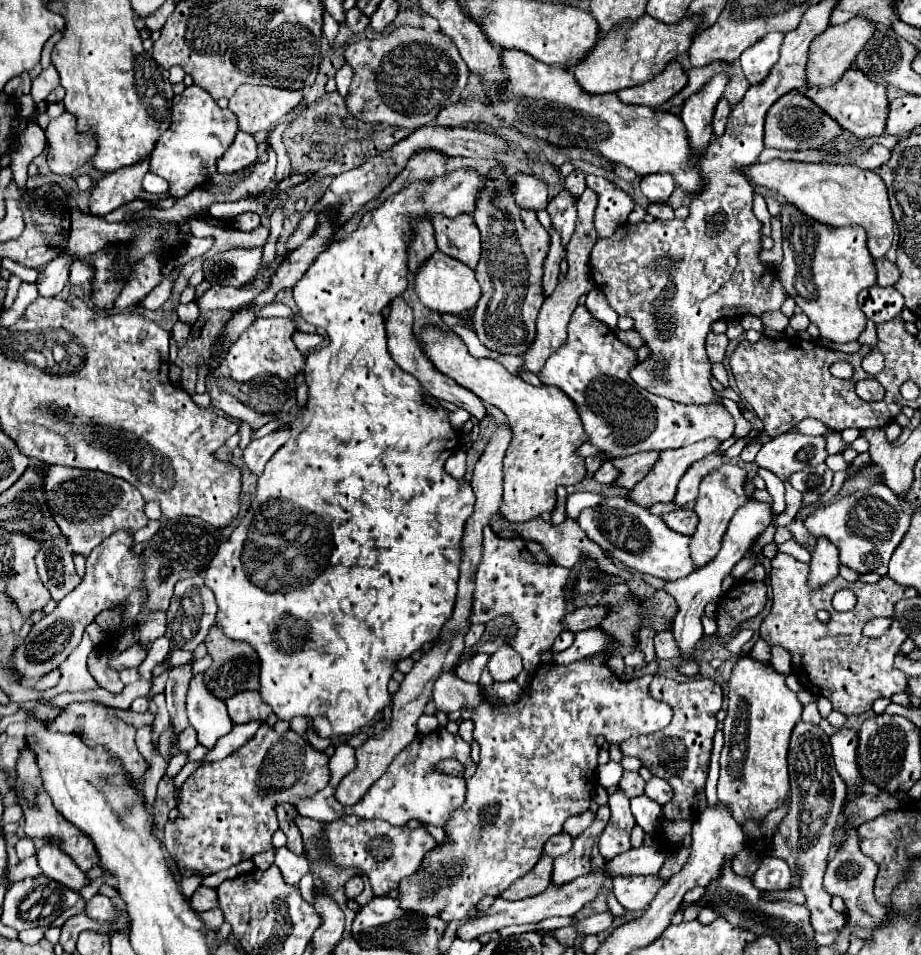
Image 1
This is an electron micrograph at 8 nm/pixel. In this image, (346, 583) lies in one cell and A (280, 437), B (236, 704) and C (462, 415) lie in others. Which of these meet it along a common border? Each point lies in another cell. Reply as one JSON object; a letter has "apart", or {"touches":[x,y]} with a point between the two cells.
{"A":{"touches":[275,452]},"B":{"touches":[265,701]},"C":{"touches":[450,422]}}

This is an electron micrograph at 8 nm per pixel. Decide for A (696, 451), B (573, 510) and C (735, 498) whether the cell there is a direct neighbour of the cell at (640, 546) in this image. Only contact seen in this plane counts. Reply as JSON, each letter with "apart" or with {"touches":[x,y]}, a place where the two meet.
{"A":{"touches":[637,502]},"B":{"touches":[589,506]},"C":{"touches":[690,553]}}

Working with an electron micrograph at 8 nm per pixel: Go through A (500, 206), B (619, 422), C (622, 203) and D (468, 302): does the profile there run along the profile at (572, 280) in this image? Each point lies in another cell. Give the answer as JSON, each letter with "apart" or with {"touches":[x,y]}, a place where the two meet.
{"A":{"touches":[535,327]},"B":{"touches":[560,345]},"C":{"touches":[594,210]},"D":"apart"}

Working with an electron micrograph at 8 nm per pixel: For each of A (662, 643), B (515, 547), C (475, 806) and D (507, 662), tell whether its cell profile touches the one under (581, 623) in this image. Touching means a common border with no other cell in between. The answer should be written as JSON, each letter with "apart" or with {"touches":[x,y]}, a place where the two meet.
{"A":"apart","B":{"touches":[561,622]},"C":{"touches":[597,606]},"D":"apart"}

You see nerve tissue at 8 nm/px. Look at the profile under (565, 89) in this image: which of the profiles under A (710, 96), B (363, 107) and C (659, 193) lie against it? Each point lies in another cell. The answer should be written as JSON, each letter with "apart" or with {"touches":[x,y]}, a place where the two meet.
{"A":{"touches":[687,135]},"B":{"touches":[445,106]},"C":{"touches":[662,172]}}

